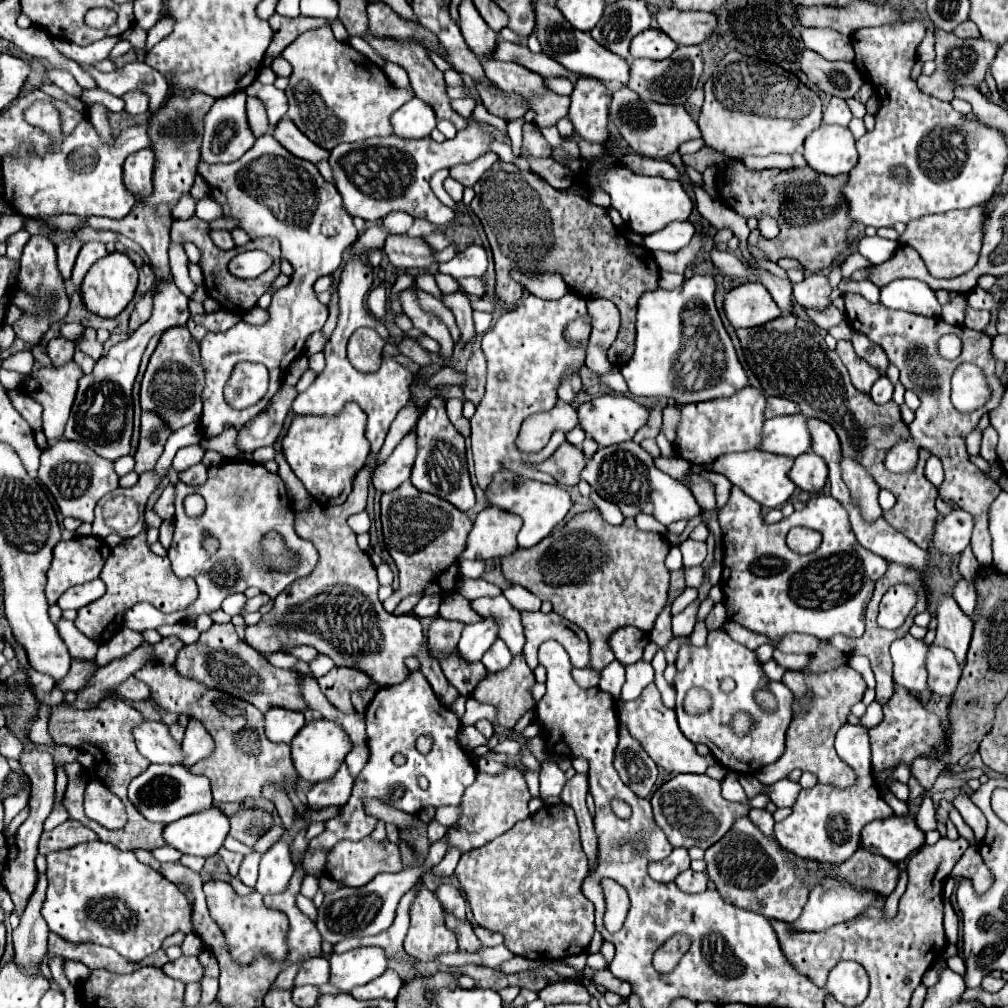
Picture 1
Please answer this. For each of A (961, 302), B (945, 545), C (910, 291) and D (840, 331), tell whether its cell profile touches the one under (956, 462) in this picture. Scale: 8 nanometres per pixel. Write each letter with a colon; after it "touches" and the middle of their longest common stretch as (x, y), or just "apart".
A: touches (949, 322)
B: touches (972, 521)
C: touches (907, 311)
D: touches (849, 324)

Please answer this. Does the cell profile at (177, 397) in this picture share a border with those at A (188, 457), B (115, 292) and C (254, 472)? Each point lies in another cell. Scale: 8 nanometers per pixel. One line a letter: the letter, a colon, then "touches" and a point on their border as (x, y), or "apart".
A: apart
B: apart
C: apart

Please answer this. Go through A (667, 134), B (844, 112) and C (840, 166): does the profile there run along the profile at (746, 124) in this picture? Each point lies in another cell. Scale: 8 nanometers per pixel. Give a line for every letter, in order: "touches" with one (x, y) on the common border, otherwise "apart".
A: touches (698, 127)
B: touches (822, 114)
C: touches (809, 134)

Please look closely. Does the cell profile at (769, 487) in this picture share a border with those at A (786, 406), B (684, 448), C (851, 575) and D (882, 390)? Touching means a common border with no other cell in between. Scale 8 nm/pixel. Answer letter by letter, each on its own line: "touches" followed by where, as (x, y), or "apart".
A: apart
B: touches (732, 452)
C: touches (748, 495)
D: apart

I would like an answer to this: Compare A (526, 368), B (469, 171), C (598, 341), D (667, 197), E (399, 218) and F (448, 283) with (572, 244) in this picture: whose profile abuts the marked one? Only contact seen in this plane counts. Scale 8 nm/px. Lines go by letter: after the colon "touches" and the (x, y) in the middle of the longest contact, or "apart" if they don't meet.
A: touches (578, 295)
B: touches (484, 173)
C: touches (618, 327)
D: touches (580, 185)
E: apart
F: apart

